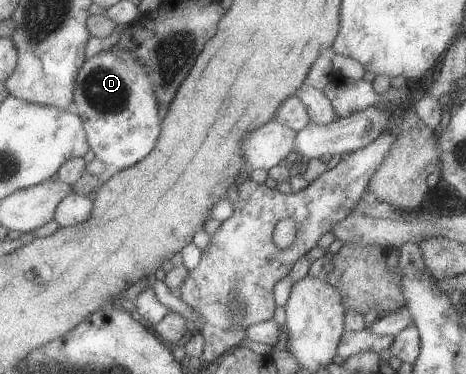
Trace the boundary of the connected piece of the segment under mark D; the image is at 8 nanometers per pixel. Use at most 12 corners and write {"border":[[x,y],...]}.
{"border":[[113,46],[78,70],[72,110],[119,170],[161,128],[149,78]]}

